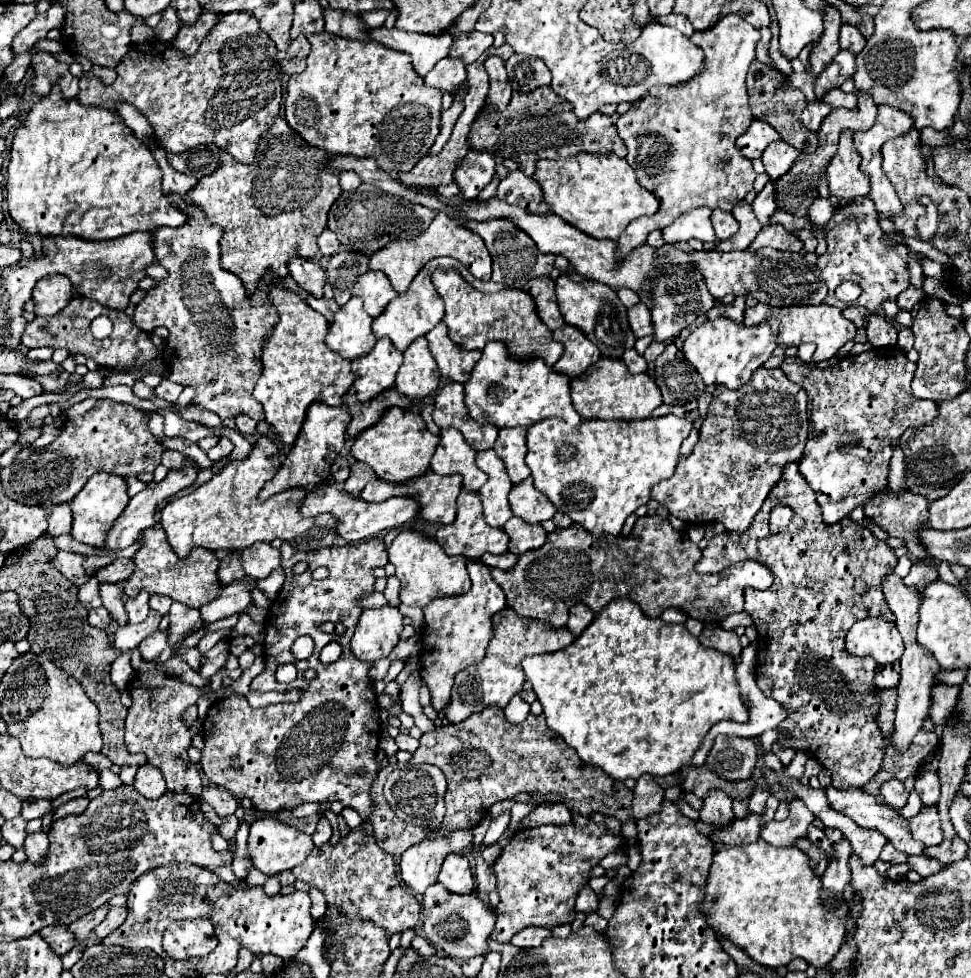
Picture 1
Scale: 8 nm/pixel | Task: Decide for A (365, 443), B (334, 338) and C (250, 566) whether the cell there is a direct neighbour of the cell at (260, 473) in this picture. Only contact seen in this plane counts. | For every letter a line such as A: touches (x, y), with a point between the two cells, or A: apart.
A: apart
B: apart
C: touches (254, 543)

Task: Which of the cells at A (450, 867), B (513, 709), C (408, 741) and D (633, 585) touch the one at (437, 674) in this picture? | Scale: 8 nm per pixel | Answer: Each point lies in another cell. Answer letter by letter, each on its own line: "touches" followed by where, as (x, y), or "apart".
A: apart
B: apart
C: apart
D: touches (499, 586)

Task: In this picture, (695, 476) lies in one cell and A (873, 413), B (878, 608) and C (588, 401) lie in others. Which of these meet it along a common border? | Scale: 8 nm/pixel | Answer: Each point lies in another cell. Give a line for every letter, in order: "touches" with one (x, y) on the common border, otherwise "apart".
A: touches (806, 407)
B: touches (776, 483)
C: apart

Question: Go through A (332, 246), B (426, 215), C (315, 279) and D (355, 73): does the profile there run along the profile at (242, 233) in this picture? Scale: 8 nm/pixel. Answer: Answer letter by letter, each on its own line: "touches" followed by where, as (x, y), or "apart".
A: touches (317, 241)
B: touches (330, 208)
C: touches (300, 257)
D: touches (301, 137)

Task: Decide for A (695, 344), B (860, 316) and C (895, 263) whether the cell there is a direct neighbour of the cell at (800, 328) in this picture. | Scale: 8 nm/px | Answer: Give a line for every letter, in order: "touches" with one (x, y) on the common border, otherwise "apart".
A: touches (756, 324)
B: touches (849, 319)
C: touches (834, 305)

